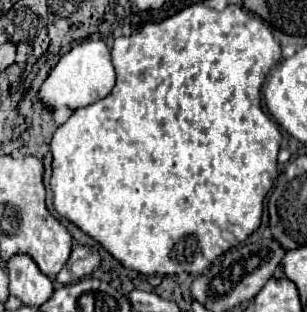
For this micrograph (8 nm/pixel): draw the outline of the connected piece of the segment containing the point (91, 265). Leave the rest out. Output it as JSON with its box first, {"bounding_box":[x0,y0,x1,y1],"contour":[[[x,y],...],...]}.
{"bounding_box":[56,244,102,284],"contour":[[[76,244],[74,250],[72,250],[70,260],[60,270],[60,274],[56,276],[56,280],[60,284],[70,284],[70,282],[76,282],[76,280],[80,280],[84,276],[90,276],[100,266],[100,260],[102,258],[100,258],[98,250],[94,250],[92,246]]]}

